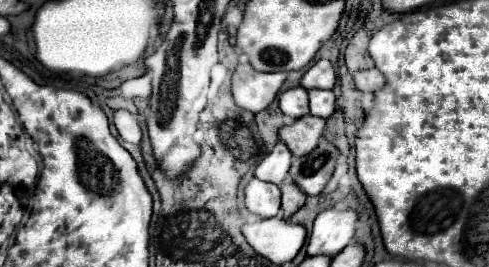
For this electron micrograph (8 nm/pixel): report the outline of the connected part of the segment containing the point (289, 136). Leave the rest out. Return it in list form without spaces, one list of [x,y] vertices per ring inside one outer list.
[[[305,115],[299,117],[295,123],[281,127],[279,137],[285,141],[285,145],[295,157],[303,157],[317,147],[319,139],[323,137],[323,129],[325,121],[321,117]]]

